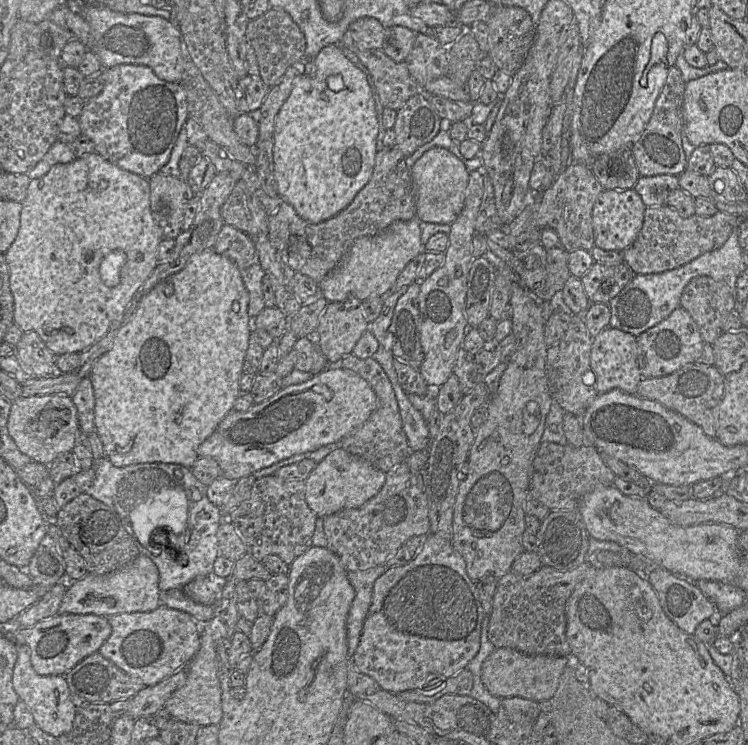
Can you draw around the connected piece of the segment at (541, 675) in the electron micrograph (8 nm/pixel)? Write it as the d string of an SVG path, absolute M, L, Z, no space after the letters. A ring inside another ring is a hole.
M498 648L484 661L481 680L488 692L500 699L521 697L549 701L555 694L564 668L571 663L570 656L526 655L511 648Z

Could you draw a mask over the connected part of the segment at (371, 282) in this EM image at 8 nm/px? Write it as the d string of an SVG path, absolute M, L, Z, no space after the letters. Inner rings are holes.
M394 221L373 236L356 239L336 268L319 283L322 295L328 302L344 302L350 298L364 301L370 296L385 295L394 285L403 268L423 253L420 221Z

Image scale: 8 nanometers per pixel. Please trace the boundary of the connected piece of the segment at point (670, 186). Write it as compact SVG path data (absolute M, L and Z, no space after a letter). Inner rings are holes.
M661 174L656 176L640 176L633 189L641 196L646 207L667 205L667 197L672 190L679 187L678 176Z

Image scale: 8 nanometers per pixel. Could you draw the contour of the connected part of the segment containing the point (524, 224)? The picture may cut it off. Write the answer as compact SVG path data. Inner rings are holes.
M570 162L543 192L532 192L525 208L509 224L500 227L519 243L538 242L546 227L552 228L560 239L561 246L567 251L584 249L591 251L595 247L595 235L592 224L592 210L599 194L604 190L593 175L589 166Z

